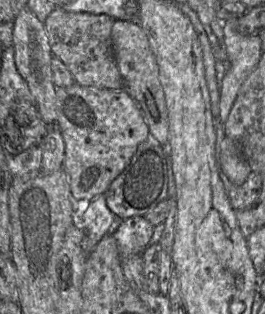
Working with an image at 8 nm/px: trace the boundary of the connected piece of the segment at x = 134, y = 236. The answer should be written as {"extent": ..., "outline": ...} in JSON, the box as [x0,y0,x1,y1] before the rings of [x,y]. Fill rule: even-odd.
{"extent":[111,216,154,259],"outline":[[[133,216],[125,220],[117,219],[111,232],[117,242],[121,259],[141,254],[149,245],[154,226],[144,216]]]}

